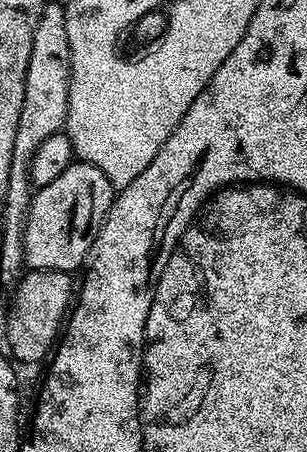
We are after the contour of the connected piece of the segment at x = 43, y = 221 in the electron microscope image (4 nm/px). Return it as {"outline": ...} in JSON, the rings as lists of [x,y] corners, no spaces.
{"outline":[[[74,160],[59,179],[40,186],[29,200],[25,216],[25,265],[30,270],[58,269],[68,274],[72,274],[73,269],[80,270],[91,243],[99,235],[101,224],[109,214],[114,196],[115,190],[107,175],[86,161]]]}

